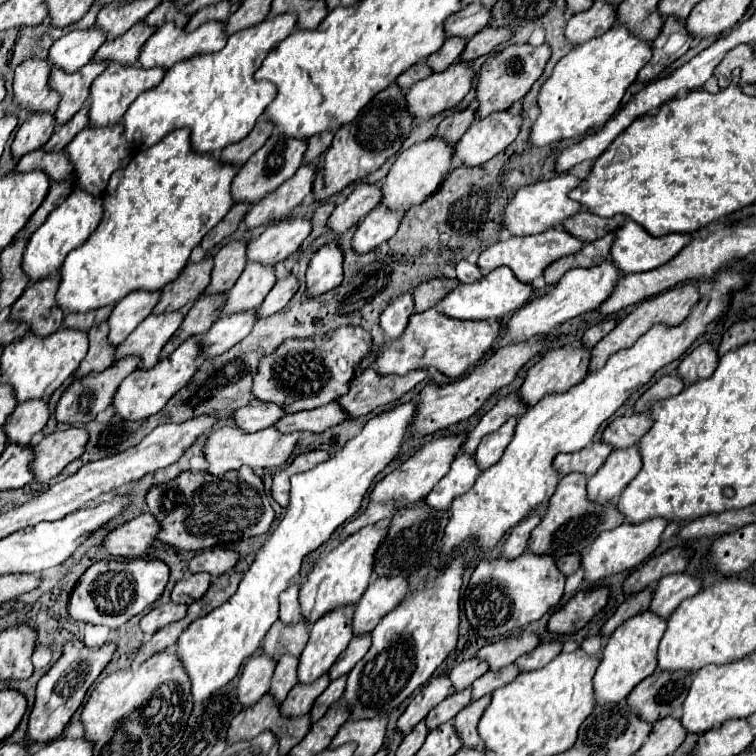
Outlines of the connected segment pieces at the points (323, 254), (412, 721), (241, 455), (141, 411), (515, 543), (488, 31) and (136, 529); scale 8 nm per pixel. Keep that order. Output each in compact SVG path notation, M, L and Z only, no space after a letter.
M326 244L320 248L308 264L306 294L322 296L342 282L342 250L338 244Z
M432 678L426 686L422 686L418 690L418 694L412 698L412 702L408 704L408 708L404 710L404 714L398 720L398 730L408 736L410 730L422 722L422 718L426 718L426 714L440 704L446 696L450 696L452 692L452 684L448 678Z
M236 426L232 428L218 428L212 430L212 434L208 434L206 446L204 446L204 456L208 460L208 472L210 474L226 474L228 470L238 470L240 466L250 466L250 468L278 468L284 466L296 446L300 438L300 432L290 432L290 434L282 434L276 426L272 428L264 428L260 432L244 432Z
M190 338L188 342L184 342L180 348L176 348L168 358L160 360L154 368L150 370L136 370L132 372L118 388L118 392L112 398L112 410L116 416L120 416L122 420L142 420L148 418L152 414L158 414L164 404L182 388L186 386L188 378L194 376L196 372L196 358L200 354L198 348L198 338Z
M532 514L532 516L528 516L524 522L520 522L518 526L514 526L514 528L510 530L510 536L508 536L506 542L504 542L502 558L506 558L506 560L514 560L514 558L518 558L518 556L526 550L530 532L536 528L538 522L540 522L540 516Z
M484 28L482 32L474 34L470 38L470 42L466 44L464 52L460 54L460 62L474 62L476 58L490 54L496 46L500 46L502 42L506 42L512 36L510 30L492 30L492 28Z
M146 512L126 522L118 530L110 532L104 538L104 546L112 556L138 558L152 548L160 528L162 528L160 522L150 512Z

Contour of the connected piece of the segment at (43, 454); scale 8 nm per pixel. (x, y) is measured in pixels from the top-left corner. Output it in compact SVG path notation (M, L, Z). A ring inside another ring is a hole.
M84 428L56 430L44 436L36 446L32 446L34 460L30 464L30 470L34 474L34 480L48 482L58 476L66 464L82 456L86 442L88 432Z

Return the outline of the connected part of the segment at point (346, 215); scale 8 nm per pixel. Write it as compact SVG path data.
M360 184L356 190L346 198L346 202L338 204L330 218L328 218L328 230L334 234L342 234L350 230L354 224L358 224L372 208L378 206L380 200L380 188L376 184Z

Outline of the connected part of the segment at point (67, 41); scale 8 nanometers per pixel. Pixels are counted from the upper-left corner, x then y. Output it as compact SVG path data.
M94 26L88 30L68 32L50 46L48 62L52 64L52 68L60 68L66 74L74 74L92 60L92 54L104 42L104 32L96 30Z

